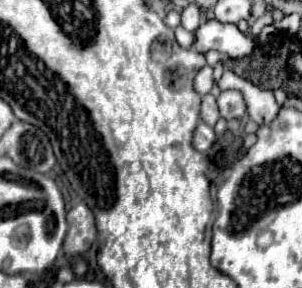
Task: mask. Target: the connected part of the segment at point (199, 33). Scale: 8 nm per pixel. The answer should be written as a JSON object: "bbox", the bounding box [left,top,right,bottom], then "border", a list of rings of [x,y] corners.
{"bbox":[195,20,255,58],"border":[[[207,20],[195,30],[197,42],[195,48],[199,52],[209,52],[217,50],[227,58],[243,58],[249,56],[255,48],[253,38],[243,34],[237,26],[233,24],[223,24],[217,20]]]}

